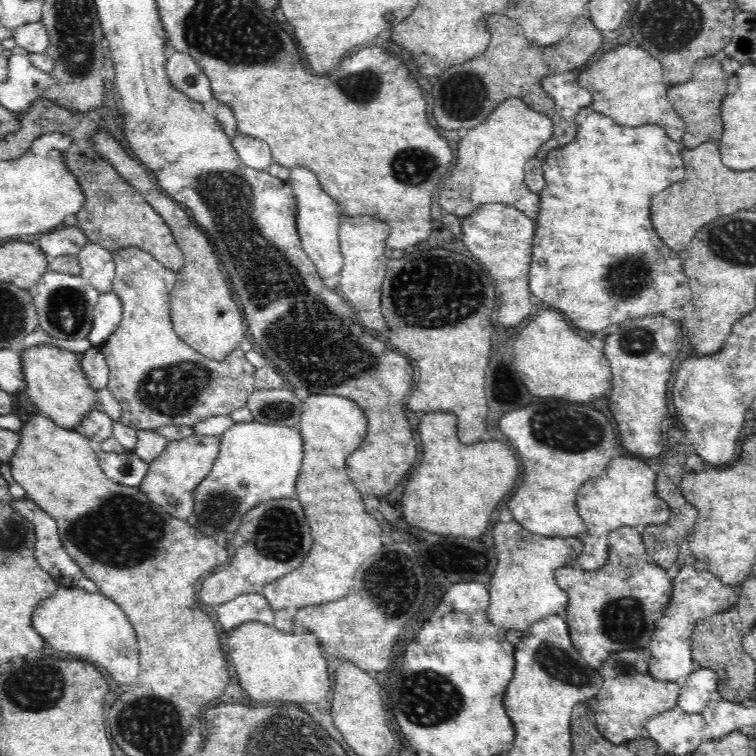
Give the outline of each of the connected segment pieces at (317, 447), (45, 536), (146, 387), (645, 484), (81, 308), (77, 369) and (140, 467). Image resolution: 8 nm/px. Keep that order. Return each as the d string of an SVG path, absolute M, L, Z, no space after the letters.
M312 394L303 400L299 426L304 441L304 458L301 466L302 472L300 472L298 484L296 484L296 492L298 492L298 500L302 502L304 512L308 516L308 522L310 522L310 528L314 534L314 544L312 544L310 554L296 570L264 586L263 595L275 611L282 608L294 611L305 606L340 600L354 586L354 574L356 574L358 566L362 566L362 562L366 562L366 558L374 556L382 548L382 530L378 526L380 522L374 520L364 510L366 506L364 506L356 486L350 482L350 478L346 474L346 458L358 450L368 430L368 419L361 406L349 398L331 394Z
M28 496L12 498L10 505L35 526L34 556L40 568L51 574L60 587L76 587L85 574L64 548L56 520Z
M126 247L113 252L115 278L112 290L121 298L124 316L118 328L98 346L110 367L108 388L120 401L122 416L120 422L130 428L153 430L160 426L194 426L206 418L231 414L233 410L247 406L247 398L256 388L256 367L247 361L240 349L232 350L226 358L214 360L198 354L184 344L174 330L171 319L171 290L177 281L177 272L164 267L146 250Z
M618 456L610 462L606 472L598 478L584 482L577 492L577 510L583 518L586 532L581 536L583 549L576 560L582 570L598 570L609 557L609 534L622 526L643 529L662 525L671 515L669 504L657 495L657 473L644 459Z
M48 270L33 288L34 305L39 325L53 339L61 343L84 340L90 334L94 322L94 310L98 305L100 292L84 281L80 275L60 274Z
M44 342L28 346L20 352L22 373L26 382L26 394L38 407L42 416L51 418L58 426L74 430L82 418L98 407L97 392L90 387L90 382L81 367L76 354L62 345Z
M96 448L96 454L105 475L118 484L139 487L147 475L149 464L144 462L134 450L118 454Z

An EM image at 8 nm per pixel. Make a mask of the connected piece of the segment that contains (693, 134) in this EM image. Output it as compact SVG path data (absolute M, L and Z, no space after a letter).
M706 57L694 63L691 77L682 84L672 86L668 90L668 100L672 107L685 122L685 133L682 147L694 148L705 142L717 143L723 135L723 120L721 119L721 104L727 93L727 81L730 79L724 73L717 57Z

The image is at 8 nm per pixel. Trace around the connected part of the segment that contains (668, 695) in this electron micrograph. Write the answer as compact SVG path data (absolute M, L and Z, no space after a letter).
M649 648L620 650L610 653L598 668L603 678L602 690L590 700L590 706L596 712L598 731L613 744L620 745L638 737L648 737L646 724L657 714L678 707L680 682L654 678L649 671L651 658Z

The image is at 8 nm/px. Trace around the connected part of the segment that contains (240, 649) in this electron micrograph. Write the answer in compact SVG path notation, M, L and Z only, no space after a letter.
M254 620L229 631L227 642L240 684L252 700L320 702L330 692L328 664L313 632L278 630L273 624Z

